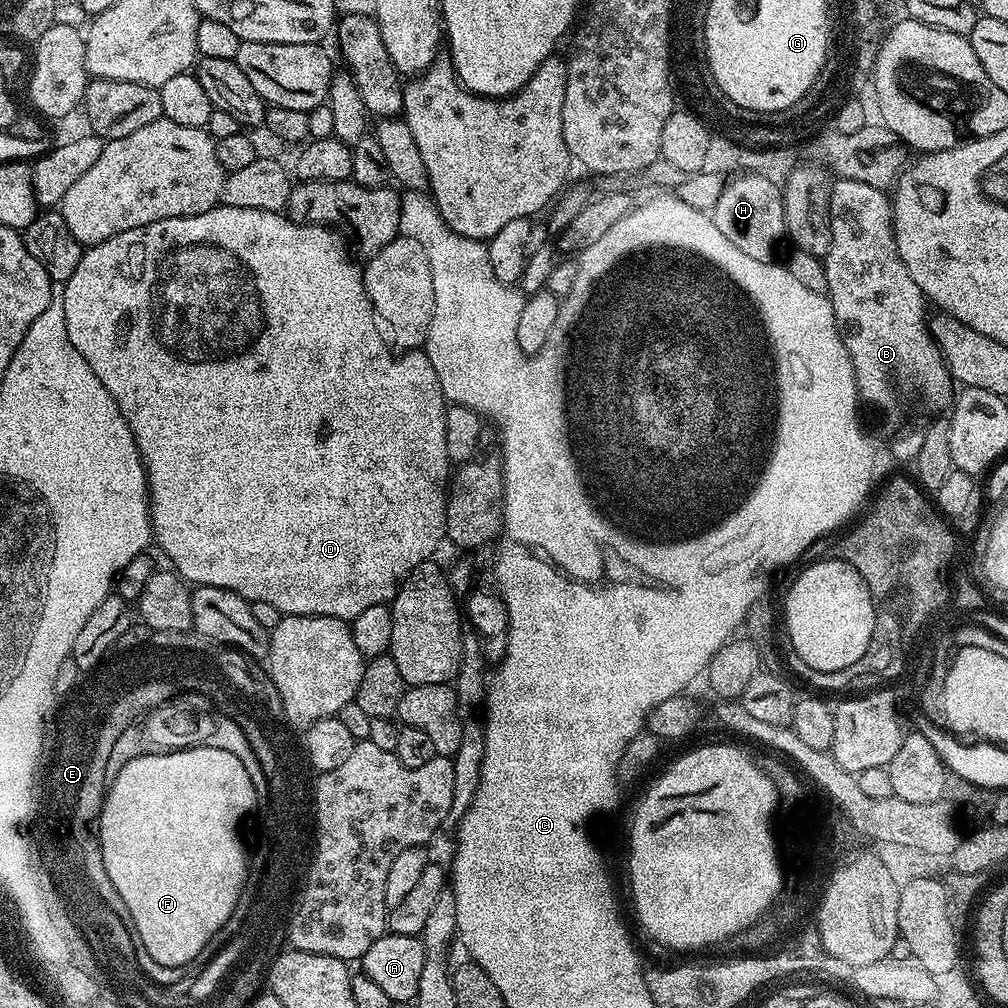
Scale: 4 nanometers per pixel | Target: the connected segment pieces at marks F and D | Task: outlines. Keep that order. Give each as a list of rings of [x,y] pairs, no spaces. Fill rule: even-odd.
[[[224,750],[210,754],[188,752],[188,756],[152,756],[152,760],[136,760],[136,764],[124,766],[124,776],[118,776],[108,788],[98,825],[102,862],[112,885],[127,900],[130,918],[142,924],[148,952],[156,960],[164,960],[164,964],[188,960],[216,932],[216,923],[227,915],[227,907],[232,907],[232,900],[236,900],[243,872],[243,856],[240,844],[236,844],[236,820],[252,804],[252,789],[245,771],[232,756],[224,756]]]
[[[217,206],[217,207],[214,207],[214,208],[211,208],[211,209],[210,209],[210,210],[206,210],[206,211],[205,211],[205,212],[203,212],[203,213],[202,213],[202,214],[194,214],[194,215],[193,215],[193,216],[179,216],[179,217],[178,217],[178,218],[166,218],[166,219],[165,219],[165,220],[159,220],[159,221],[158,221],[158,222],[150,222],[150,226],[142,226],[142,227],[141,227],[141,228],[135,228],[135,229],[134,229],[134,230],[126,230],[126,231],[125,231],[125,232],[123,232],[123,233],[122,233],[122,234],[114,234],[114,238],[106,238],[106,239],[105,239],[105,240],[103,240],[103,242],[102,242],[102,243],[101,243],[101,244],[93,244],[93,245],[91,245],[91,246],[88,246],[88,247],[85,247],[85,248],[84,248],[84,249],[83,249],[83,251],[81,251],[81,254],[80,254],[80,261],[79,261],[79,262],[78,262],[78,267],[77,267],[77,268],[76,268],[76,269],[74,269],[74,274],[70,274],[70,278],[69,278],[69,279],[68,279],[68,280],[66,280],[66,281],[63,281],[63,284],[62,284],[62,288],[64,288],[64,293],[62,293],[62,299],[63,299],[63,301],[64,301],[64,313],[65,313],[65,314],[66,314],[66,334],[70,334],[70,342],[74,342],[74,350],[78,350],[78,354],[82,354],[82,358],[86,358],[86,363],[88,363],[88,365],[89,365],[89,366],[90,366],[90,370],[94,370],[94,374],[98,374],[98,378],[99,378],[99,379],[100,379],[100,381],[101,381],[101,382],[102,382],[102,386],[106,386],[106,390],[110,390],[110,394],[111,394],[111,395],[112,395],[112,397],[113,397],[113,398],[114,398],[114,402],[118,402],[118,410],[122,410],[122,414],[123,414],[123,415],[124,415],[124,417],[125,417],[125,418],[126,418],[126,422],[127,422],[127,423],[128,423],[128,425],[129,425],[129,426],[130,426],[130,430],[131,430],[131,431],[132,431],[132,433],[133,433],[133,434],[134,434],[134,442],[135,442],[135,443],[136,443],[136,445],[137,445],[137,446],[138,446],[138,450],[139,450],[139,451],[140,451],[140,457],[141,457],[141,458],[142,458],[142,462],[143,462],[143,463],[144,463],[144,473],[146,473],[146,474],[147,474],[147,476],[148,476],[148,507],[149,507],[149,509],[150,509],[150,515],[151,515],[151,518],[152,518],[152,534],[153,534],[153,537],[154,537],[154,544],[155,544],[155,547],[157,547],[157,546],[158,546],[158,547],[160,547],[160,548],[161,548],[161,550],[162,550],[162,551],[164,551],[164,552],[165,552],[165,554],[166,554],[166,555],[168,555],[168,560],[169,560],[169,562],[170,562],[170,563],[172,563],[172,564],[173,564],[173,565],[172,565],[172,564],[169,564],[169,565],[171,565],[171,567],[172,567],[172,568],[173,568],[173,569],[175,569],[175,571],[176,571],[176,572],[177,572],[177,573],[179,573],[179,575],[180,575],[180,576],[181,576],[181,577],[183,577],[183,579],[184,579],[184,580],[185,580],[185,581],[187,581],[187,583],[188,583],[188,584],[189,584],[189,585],[192,585],[192,586],[199,586],[199,585],[201,585],[201,584],[205,584],[205,585],[206,585],[206,586],[218,586],[218,587],[219,587],[219,588],[221,588],[221,589],[222,589],[222,590],[230,590],[230,591],[231,591],[231,592],[233,592],[233,593],[234,593],[234,594],[238,594],[238,595],[239,595],[239,596],[241,596],[241,597],[242,597],[242,599],[243,599],[243,600],[247,600],[247,601],[249,601],[249,602],[267,602],[267,603],[268,603],[268,604],[269,604],[269,605],[270,605],[270,606],[274,606],[274,607],[275,607],[275,608],[277,608],[277,610],[279,610],[279,611],[280,611],[280,613],[281,613],[281,614],[283,614],[283,615],[285,615],[285,616],[329,616],[329,617],[330,617],[330,618],[338,618],[338,619],[339,619],[339,620],[342,620],[342,621],[345,621],[345,622],[351,622],[351,620],[352,620],[352,619],[354,619],[354,617],[356,617],[356,616],[357,616],[357,615],[358,615],[358,614],[362,614],[362,610],[367,610],[367,608],[369,608],[369,606],[378,606],[378,605],[379,605],[379,604],[388,604],[388,603],[389,603],[389,602],[391,602],[391,601],[392,601],[392,600],[393,600],[393,599],[394,599],[394,598],[395,598],[395,597],[396,597],[396,592],[397,592],[397,590],[398,590],[398,589],[399,589],[399,588],[400,588],[400,583],[401,583],[401,582],[403,582],[403,580],[404,580],[404,579],[405,579],[405,578],[407,578],[407,577],[408,577],[408,575],[410,575],[410,574],[411,574],[411,573],[412,573],[412,571],[413,571],[413,570],[415,570],[415,569],[416,569],[416,567],[417,567],[417,566],[419,566],[419,564],[425,564],[425,563],[426,563],[426,562],[427,562],[427,560],[431,560],[431,559],[433,559],[433,557],[435,557],[435,556],[436,556],[436,555],[437,555],[437,554],[436,554],[436,553],[435,553],[435,552],[436,552],[436,547],[438,547],[438,546],[439,546],[439,544],[440,544],[440,543],[442,543],[442,542],[443,542],[443,543],[445,543],[445,540],[446,540],[446,533],[445,533],[445,531],[444,531],[444,527],[445,527],[445,526],[446,526],[446,502],[447,502],[447,501],[448,501],[448,485],[449,485],[449,483],[450,483],[450,461],[449,461],[449,459],[448,459],[448,455],[447,455],[447,454],[446,454],[446,414],[445,414],[445,413],[444,413],[444,409],[445,409],[445,407],[446,407],[446,401],[445,401],[445,398],[444,398],[444,395],[443,395],[443,394],[442,394],[442,386],[441,386],[441,385],[440,385],[440,383],[439,383],[439,382],[438,382],[438,374],[434,374],[434,366],[430,366],[430,358],[429,358],[429,357],[428,357],[428,355],[427,355],[427,354],[425,354],[425,353],[424,353],[424,352],[423,352],[423,351],[420,351],[420,350],[408,350],[408,351],[405,351],[405,352],[404,352],[404,353],[403,353],[403,354],[396,354],[396,355],[400,355],[400,356],[392,356],[392,352],[393,352],[393,349],[392,349],[392,348],[391,348],[391,347],[390,347],[390,344],[389,344],[389,348],[390,348],[390,349],[388,349],[388,344],[387,344],[387,342],[386,342],[386,341],[384,341],[384,336],[385,336],[385,333],[384,333],[384,332],[383,332],[383,331],[382,331],[382,328],[381,328],[381,325],[380,325],[380,324],[379,324],[379,323],[378,323],[378,317],[377,317],[377,314],[376,314],[376,311],[375,311],[375,310],[374,310],[374,309],[373,309],[373,308],[372,308],[372,303],[371,303],[371,302],[369,302],[369,300],[368,300],[368,295],[367,295],[367,294],[366,294],[366,290],[365,290],[365,289],[364,289],[364,273],[363,273],[363,271],[362,271],[362,268],[361,268],[361,265],[360,265],[360,264],[359,264],[359,263],[358,263],[358,264],[357,264],[357,265],[356,265],[356,264],[355,264],[355,262],[354,262],[354,261],[352,261],[352,260],[351,260],[351,258],[350,258],[350,257],[348,257],[348,252],[347,252],[347,250],[346,250],[346,249],[344,249],[344,244],[343,244],[343,243],[344,243],[344,244],[345,244],[345,241],[344,241],[344,240],[343,240],[343,239],[342,239],[342,236],[341,236],[341,233],[340,233],[340,232],[339,232],[339,231],[336,231],[336,230],[333,230],[333,229],[332,229],[332,228],[331,228],[331,227],[328,227],[328,226],[325,226],[325,225],[322,225],[322,224],[295,224],[295,222],[293,222],[293,220],[290,220],[290,219],[288,219],[288,217],[287,217],[287,215],[284,215],[284,214],[281,214],[281,213],[279,213],[279,212],[267,212],[267,211],[266,211],[266,210],[242,210],[242,209],[241,209],[241,208],[226,208],[226,207],[223,207],[223,206]]]

